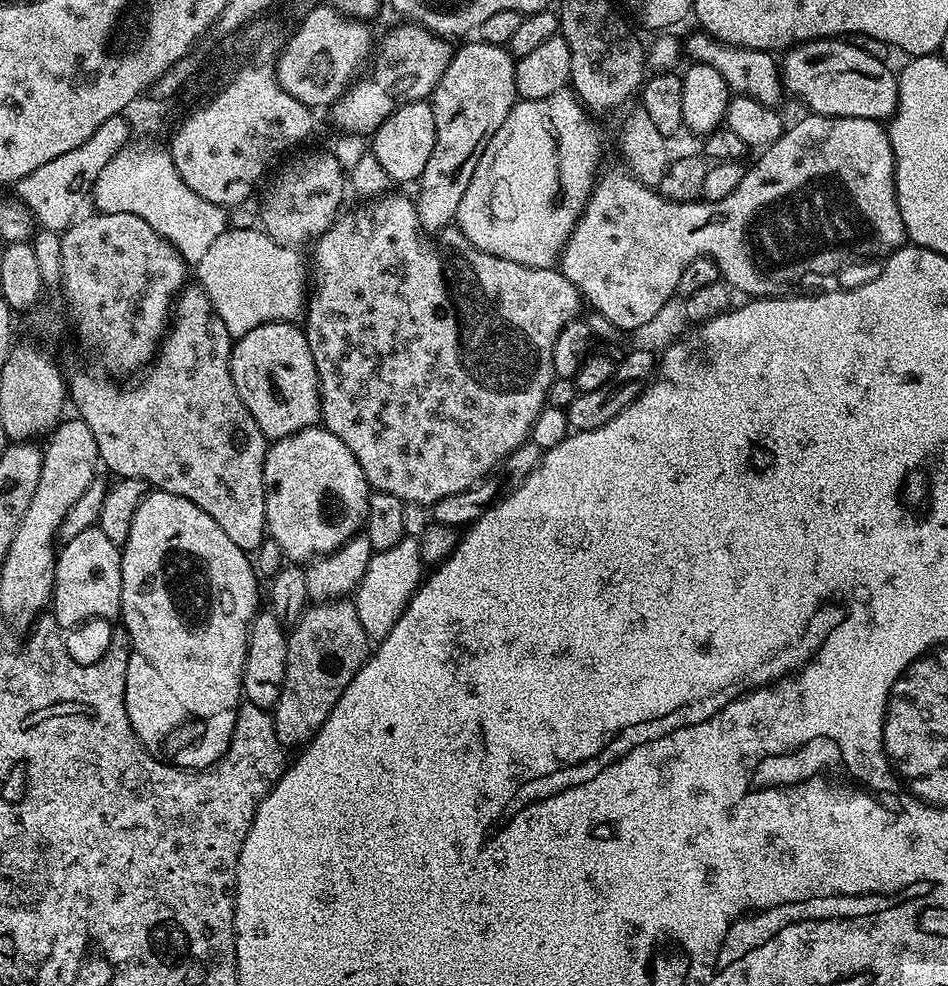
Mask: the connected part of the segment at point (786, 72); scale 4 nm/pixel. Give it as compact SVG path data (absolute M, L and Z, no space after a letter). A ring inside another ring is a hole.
M842 38L810 40L789 49L781 59L785 91L802 100L815 115L883 121L896 112L898 78L885 62Z

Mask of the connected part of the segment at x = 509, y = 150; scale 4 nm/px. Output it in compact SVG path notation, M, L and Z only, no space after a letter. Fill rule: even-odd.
M568 88L550 94L550 98L517 99L516 105L510 110L510 114L506 114L506 122L502 122L502 126L498 126L498 134L494 134L494 138L488 140L486 150L470 178L470 186L466 186L466 194L458 206L458 214L455 219L460 233L474 247L486 254L494 254L498 258L506 258L510 262L518 262L522 266L530 266L531 268L553 267L559 261L560 253L564 251L564 243L570 238L578 218L584 213L584 207L592 193L592 185L596 183L598 173L602 168L602 165L600 165L600 132L596 129L596 124L591 118L593 119L589 109L585 108L580 103L576 93Z

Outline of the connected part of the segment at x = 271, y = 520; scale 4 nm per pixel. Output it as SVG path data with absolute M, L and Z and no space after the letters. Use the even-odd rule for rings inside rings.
M313 426L304 428L300 432L295 432L289 436L284 436L281 440L273 440L269 443L268 453L264 455L264 497L266 498L266 532L282 551L285 552L287 559L292 562L308 562L318 556L324 556L328 552L338 550L350 539L357 535L364 528L364 519L368 514L368 498L370 489L368 479L364 476L362 466L358 466L358 458L350 454L350 446L342 442L329 428L323 426Z

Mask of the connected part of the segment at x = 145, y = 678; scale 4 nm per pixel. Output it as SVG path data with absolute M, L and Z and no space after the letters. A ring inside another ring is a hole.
M152 490L144 497L144 501L134 510L134 522L130 522L130 534L122 545L120 553L120 573L122 574L122 598L120 599L120 616L122 626L128 631L129 653L127 664L126 702L127 716L130 718L132 729L149 751L158 752L160 748L182 748L187 756L187 765L196 770L203 770L218 764L224 752L228 749L229 740L236 725L236 712L242 702L240 679L244 673L244 659L248 649L248 625L256 617L262 604L262 588L256 585L256 572L252 569L249 553L243 552L230 537L226 535L222 526L206 514L194 502L182 498L178 494L170 494L159 490Z

